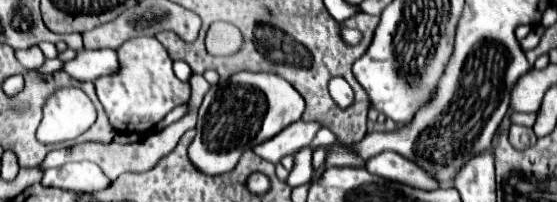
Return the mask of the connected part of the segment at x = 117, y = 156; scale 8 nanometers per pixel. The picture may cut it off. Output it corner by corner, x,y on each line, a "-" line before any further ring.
192,73
189,83
191,86
191,95
188,101
190,113
188,113
186,117
182,117
180,121
176,121
176,123
164,127
162,131
156,131
156,133
148,135
148,139
144,139
144,141
127,145
114,143
114,141
106,144
80,143
80,145
76,145
76,147
72,147
72,149
50,151
50,153
46,155
46,159
42,161
42,169
60,167
60,165
64,165
64,163
68,163
68,161
92,161
92,163
102,165
102,167
104,167
104,173
108,173
108,177
112,177
112,179
116,179
116,177
118,177
120,173
124,173
124,171
146,171
146,169
152,169
152,165
156,163
156,159
162,157
162,155
168,155
168,153
178,145
180,137
182,137
188,129
192,129
192,127
196,125
196,111
198,111
198,105
201,105
204,95
208,93
210,83
204,79
204,75
198,75
198,73

